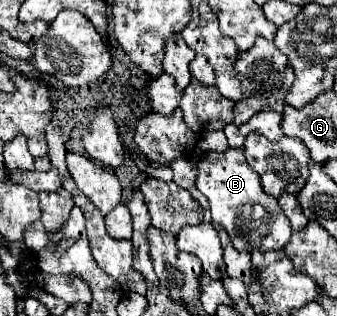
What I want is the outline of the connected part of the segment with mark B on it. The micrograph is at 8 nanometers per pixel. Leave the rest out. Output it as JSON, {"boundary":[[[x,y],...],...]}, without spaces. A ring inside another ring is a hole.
{"boundary":[[[228,148],[222,154],[204,154],[198,162],[196,188],[208,198],[212,220],[222,224],[238,252],[280,250],[290,240],[292,228],[276,198],[270,198],[260,184],[258,172],[244,158],[242,148]]]}

